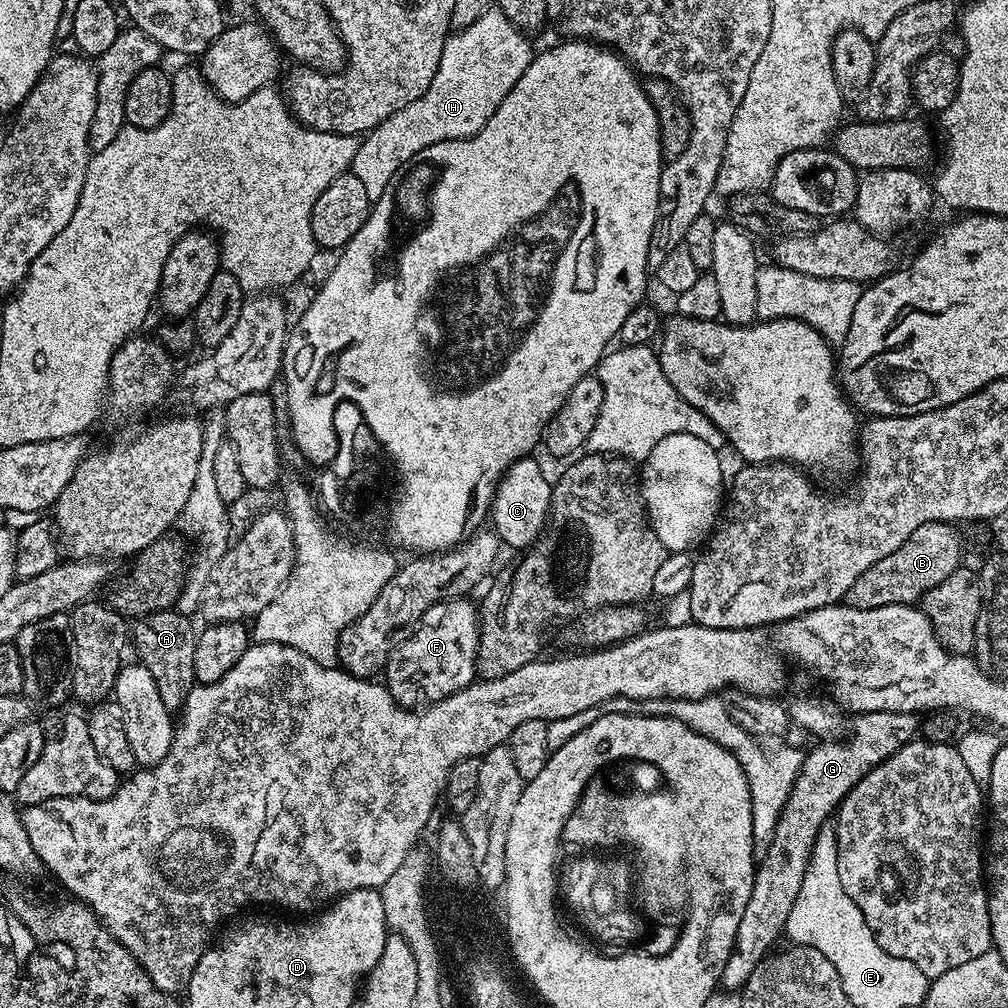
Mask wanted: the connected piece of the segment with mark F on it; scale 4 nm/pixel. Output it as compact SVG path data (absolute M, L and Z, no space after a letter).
M457 598L430 606L430 610L422 614L420 623L413 628L411 636L392 651L382 669L382 680L394 702L404 708L420 710L437 704L477 679L480 618L477 605L472 605L470 601L468 598Z

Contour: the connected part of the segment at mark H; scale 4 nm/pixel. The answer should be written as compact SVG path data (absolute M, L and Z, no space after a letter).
M495 6L484 12L478 22L470 22L470 26L449 35L438 62L438 74L434 74L426 94L390 114L386 122L360 140L350 171L362 182L370 199L375 202L382 198L382 190L386 190L392 175L414 154L426 150L426 146L447 140L469 140L490 122L494 110L502 106L502 98L514 90L514 82L530 66L534 48L528 45L528 40Z

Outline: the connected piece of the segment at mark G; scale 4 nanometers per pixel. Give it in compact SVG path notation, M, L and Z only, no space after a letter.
M882 710L859 713L853 720L856 721L853 724L851 721L850 731L843 738L817 743L820 745L805 755L804 765L800 767L798 778L780 812L774 838L766 854L759 857L754 886L750 890L750 902L746 902L746 910L742 910L742 922L738 922L732 953L724 973L720 975L723 987L743 989L750 974L754 974L758 962L762 962L777 947L776 939L785 935L784 927L790 918L794 898L798 898L798 890L802 887L802 878L806 874L808 859L818 834L833 819L840 803L848 797L848 791L870 769L888 760L904 744L912 743L920 731L921 717L915 712Z

